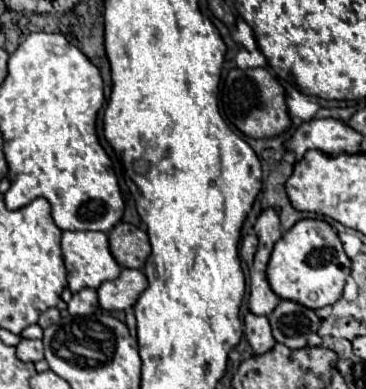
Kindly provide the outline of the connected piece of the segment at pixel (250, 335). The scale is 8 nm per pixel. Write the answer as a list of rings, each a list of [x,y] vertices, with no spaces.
[[[248,313],[244,317],[244,333],[246,333],[246,339],[254,351],[254,355],[260,355],[260,353],[266,353],[268,349],[272,349],[276,345],[272,333],[270,333],[270,323],[266,317],[258,317],[254,313]]]

